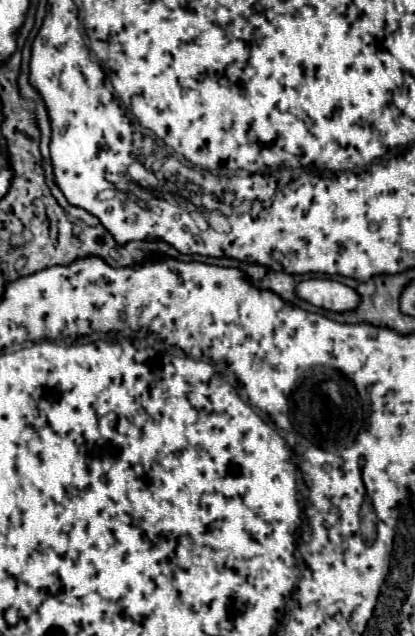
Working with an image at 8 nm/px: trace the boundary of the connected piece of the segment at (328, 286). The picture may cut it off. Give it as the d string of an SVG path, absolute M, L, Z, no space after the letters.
M310 278L296 286L296 296L330 312L350 312L358 306L360 296L354 288L336 282Z

